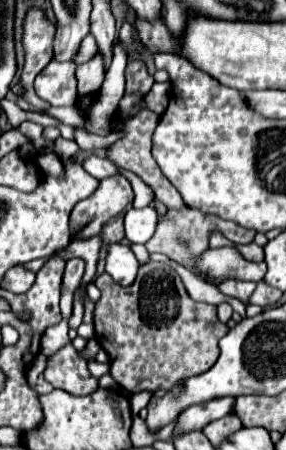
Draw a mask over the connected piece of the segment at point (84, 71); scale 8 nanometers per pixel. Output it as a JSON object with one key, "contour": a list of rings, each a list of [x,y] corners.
{"contour":[[[97,51],[87,63],[77,67],[77,89],[79,93],[97,91],[105,79],[105,61],[101,51]]]}

